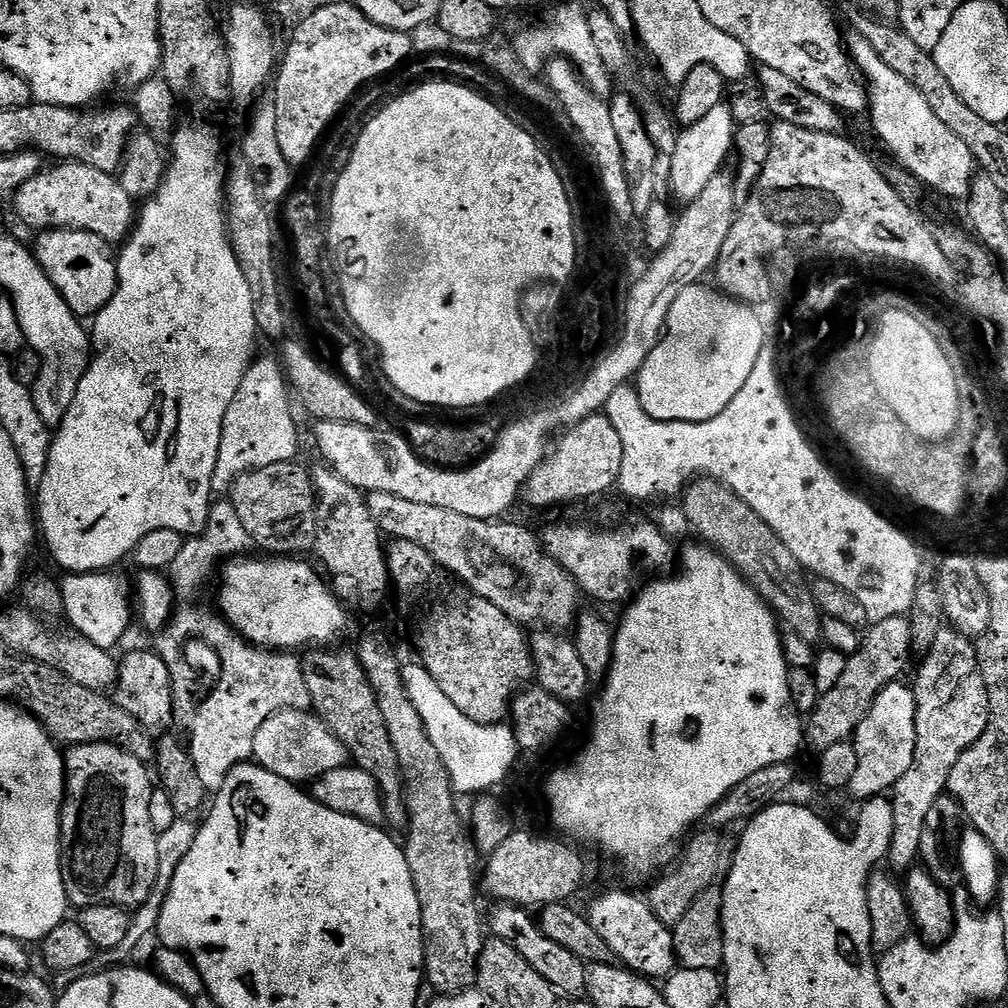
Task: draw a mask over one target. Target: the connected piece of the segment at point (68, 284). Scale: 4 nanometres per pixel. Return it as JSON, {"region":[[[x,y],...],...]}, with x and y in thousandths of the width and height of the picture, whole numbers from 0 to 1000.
{"region":[[[71,226],[48,228],[41,234],[44,235],[34,242],[34,249],[48,274],[63,291],[71,310],[80,315],[94,314],[105,304],[105,300],[109,300],[119,279],[117,254],[112,243],[97,232],[75,230]]]}

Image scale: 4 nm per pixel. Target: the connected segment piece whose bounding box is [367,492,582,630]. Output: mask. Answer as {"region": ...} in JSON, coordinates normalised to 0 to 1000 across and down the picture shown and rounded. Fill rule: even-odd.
{"region":[[[370,488],[364,497],[382,533],[419,541],[439,563],[441,560],[456,571],[469,571],[484,586],[490,599],[511,619],[536,619],[532,621],[551,621],[556,625],[570,620],[571,612],[577,606],[575,582],[544,549],[537,533],[531,532],[526,525],[507,520],[504,514],[464,514],[462,510],[442,506],[439,502],[407,498],[395,490]]]}

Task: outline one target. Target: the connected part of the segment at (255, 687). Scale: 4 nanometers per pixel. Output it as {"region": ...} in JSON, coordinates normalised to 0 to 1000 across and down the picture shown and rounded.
{"region":[[[183,603],[180,607],[178,604],[166,622],[158,628],[159,636],[153,639],[153,643],[171,670],[175,705],[180,711],[187,710],[185,741],[190,747],[196,770],[206,783],[217,784],[236,759],[251,753],[252,728],[256,728],[264,712],[285,702],[305,703],[310,693],[297,650],[286,645],[259,643],[247,637],[221,610],[211,607],[206,603]]]}

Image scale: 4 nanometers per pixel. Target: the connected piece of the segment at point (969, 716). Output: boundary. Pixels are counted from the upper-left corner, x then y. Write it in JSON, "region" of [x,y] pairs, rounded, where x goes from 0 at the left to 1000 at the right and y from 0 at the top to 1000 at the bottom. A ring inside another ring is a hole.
{"region":[[[937,621],[926,641],[913,659],[907,686],[910,694],[910,739],[903,764],[896,768],[883,786],[887,800],[887,831],[880,852],[889,861],[901,863],[910,856],[909,848],[915,845],[915,827],[919,823],[919,812],[927,796],[938,789],[942,764],[950,752],[980,722],[982,692],[976,670],[972,664],[969,640],[947,622]]]}

